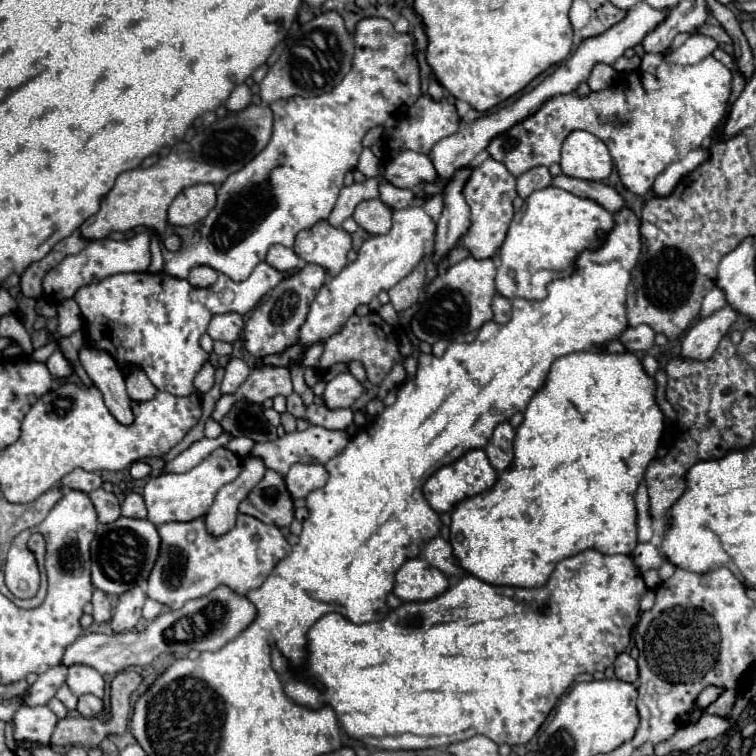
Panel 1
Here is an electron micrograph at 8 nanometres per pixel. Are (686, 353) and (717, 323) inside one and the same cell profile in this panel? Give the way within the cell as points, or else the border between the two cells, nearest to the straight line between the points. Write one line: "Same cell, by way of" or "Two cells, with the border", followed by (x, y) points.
Same cell, by way of (689, 341)

